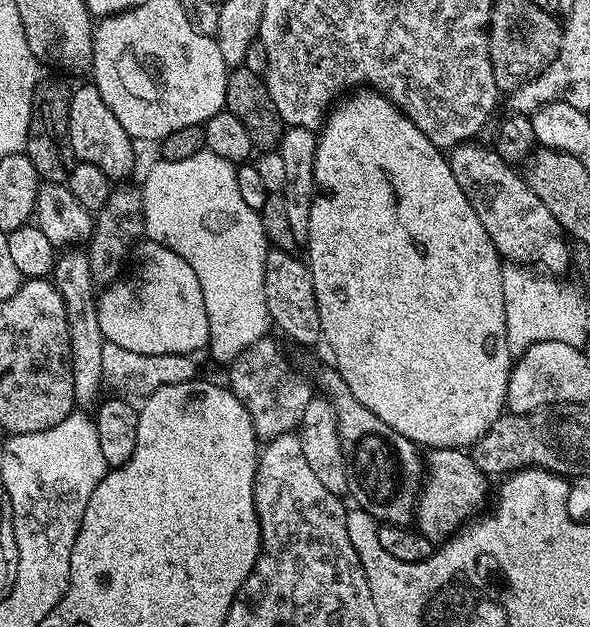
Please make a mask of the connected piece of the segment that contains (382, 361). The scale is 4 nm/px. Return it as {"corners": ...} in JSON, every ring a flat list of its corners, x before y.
{"corners":[[354,91,346,95,326,115,325,122,319,129,313,161,320,192,314,195,309,215,307,260,309,273,313,275,315,302,319,306,320,335,329,343,329,348,333,351,332,363,343,378,343,382,347,382,351,394,355,394,355,398,363,402,367,410,383,418,383,422,387,422,391,430,403,434,403,438,426,449,468,449,506,411,505,391,509,381,509,369,513,367,515,359,505,333,505,307,501,282,503,260,497,254,497,247,491,242,487,230,483,230,483,222,479,222,475,210,471,210,471,202,467,202,467,194,459,190,459,182,455,182,455,174,451,174,446,153,435,147,380,92]]}

